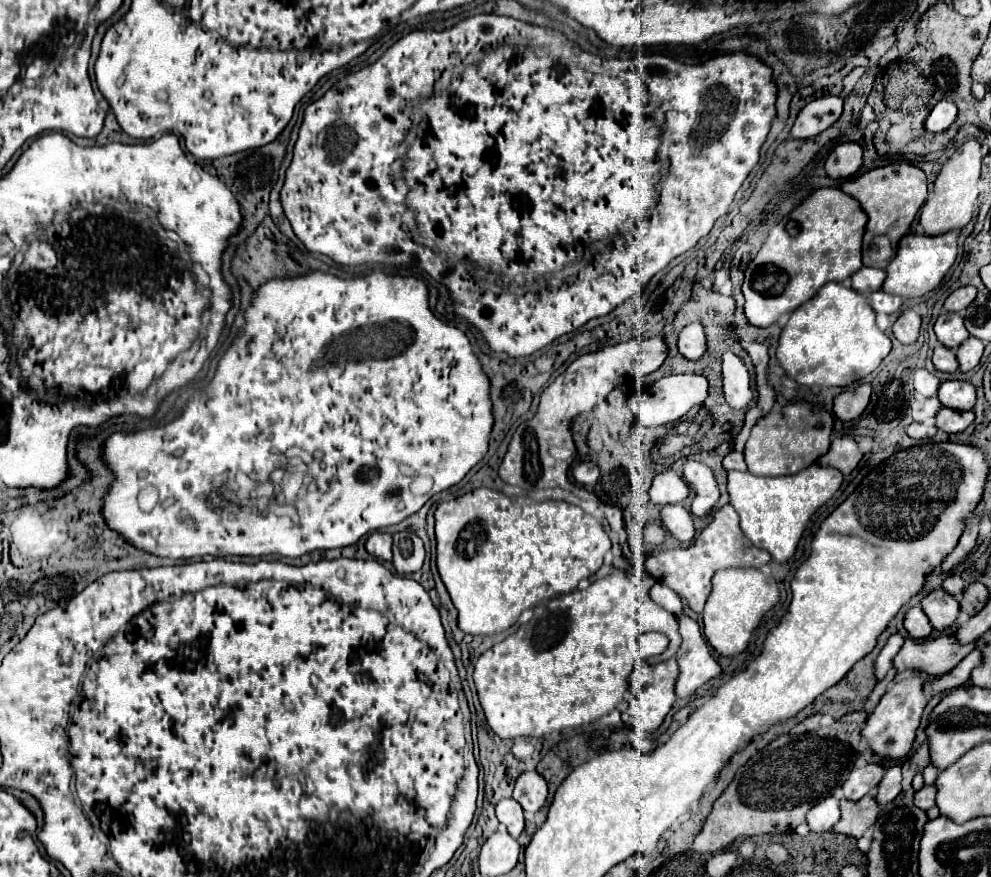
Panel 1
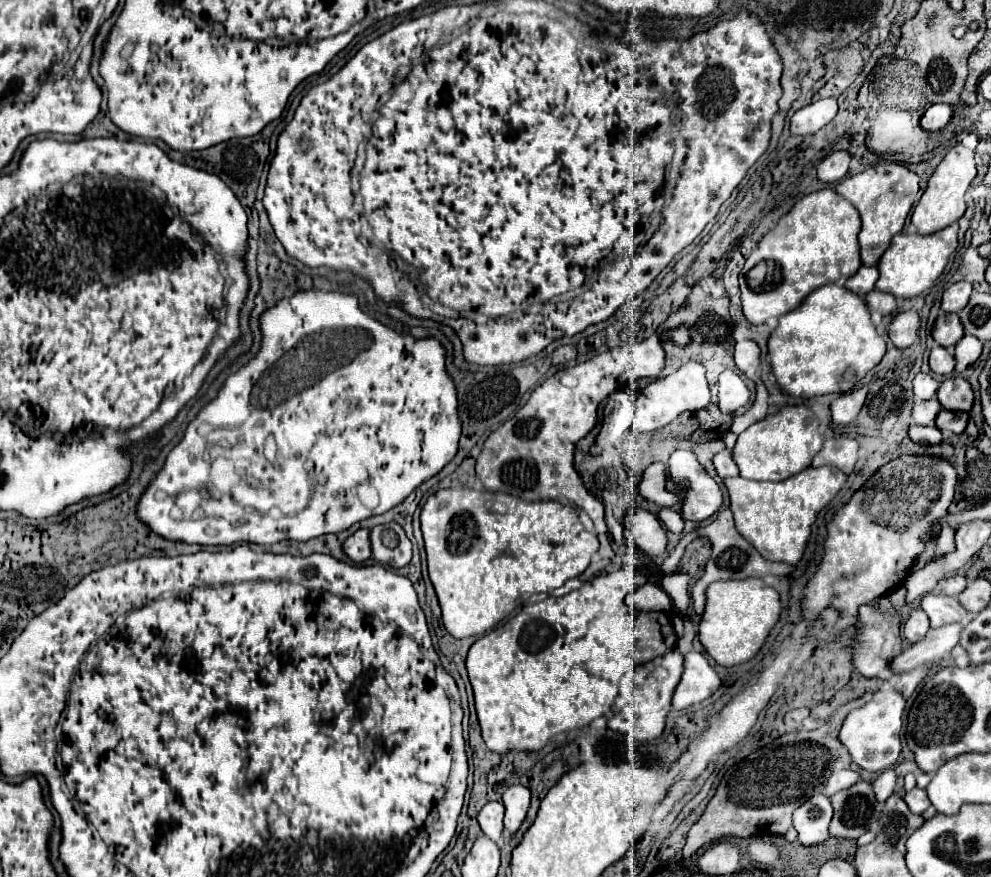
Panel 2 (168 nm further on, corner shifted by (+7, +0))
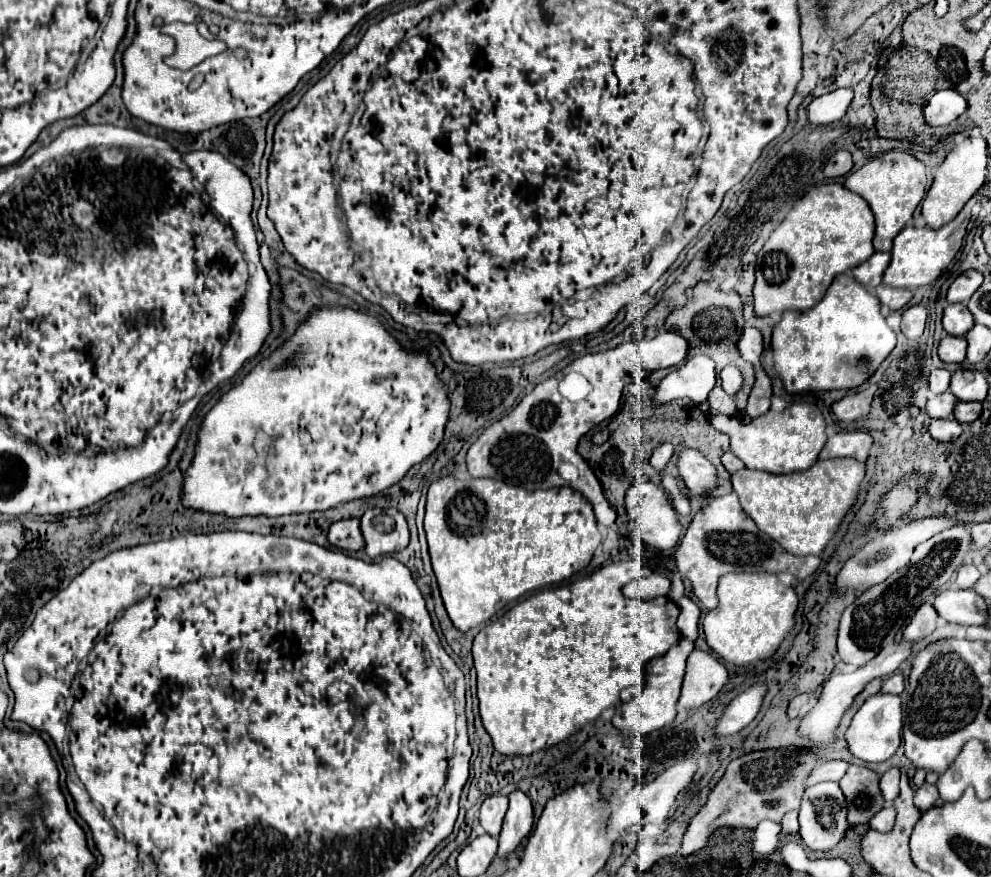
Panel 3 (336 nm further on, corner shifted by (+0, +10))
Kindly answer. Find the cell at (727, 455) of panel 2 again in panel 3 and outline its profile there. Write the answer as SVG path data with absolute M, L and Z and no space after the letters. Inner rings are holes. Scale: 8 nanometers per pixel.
M726 451L726 453L722 455L722 465L726 467L728 473L736 473L736 471L744 469L744 463L742 463L734 453L730 453L730 451Z

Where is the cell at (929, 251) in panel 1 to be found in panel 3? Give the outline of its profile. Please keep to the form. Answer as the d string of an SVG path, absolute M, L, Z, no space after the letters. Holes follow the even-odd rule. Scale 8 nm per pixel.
M970 207L962 209L954 221L940 229L930 229L930 227L904 227L896 237L894 237L894 247L892 247L892 261L888 269L884 271L882 283L890 287L902 287L902 289L918 289L922 285L928 285L940 277L940 273L950 265L954 255L962 247L962 239L966 235L966 225L970 219Z

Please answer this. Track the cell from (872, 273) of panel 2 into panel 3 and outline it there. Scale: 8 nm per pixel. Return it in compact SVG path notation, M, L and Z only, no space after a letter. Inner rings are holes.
M874 253L868 261L852 269L852 275L864 287L876 287L882 281L882 275L890 263L890 253Z

